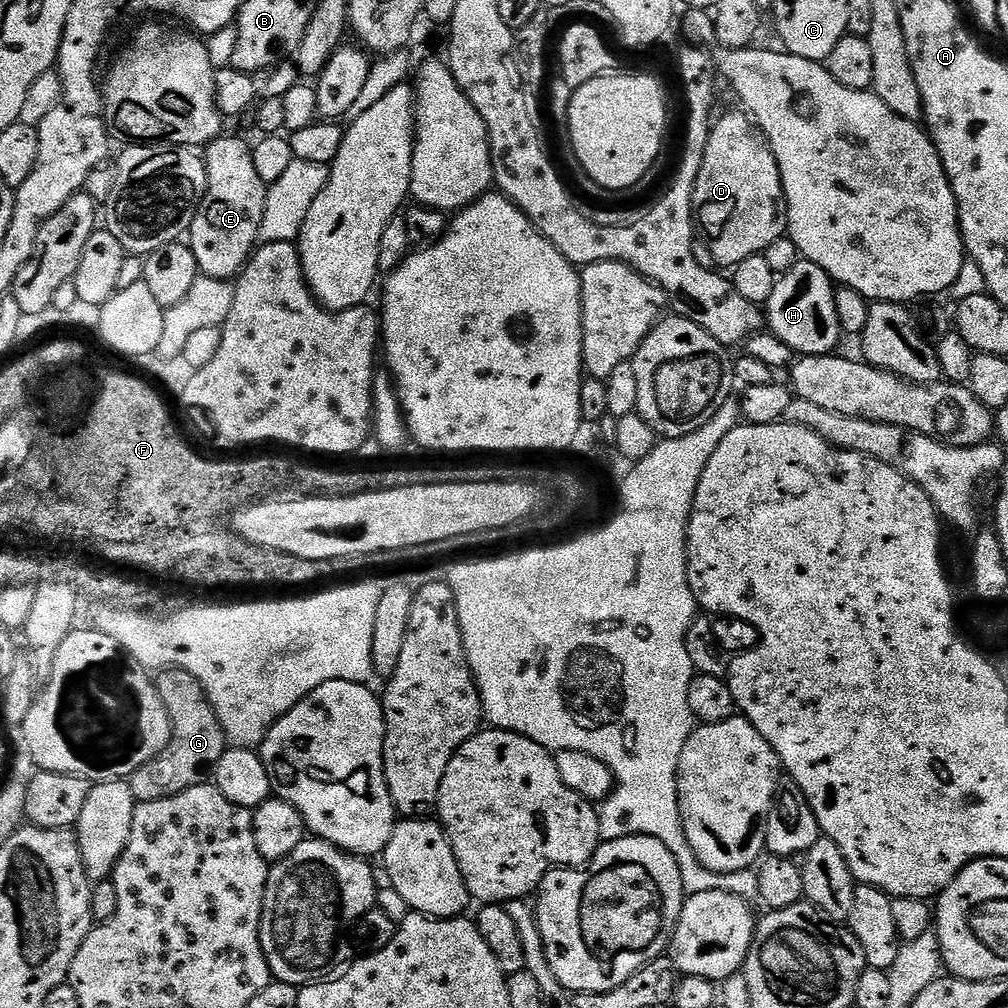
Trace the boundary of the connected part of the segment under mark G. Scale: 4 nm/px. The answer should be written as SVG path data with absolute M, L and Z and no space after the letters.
M165 666L155 673L154 683L172 718L172 737L153 760L127 779L134 798L141 804L177 796L205 783L226 751L222 726L194 674L175 666Z

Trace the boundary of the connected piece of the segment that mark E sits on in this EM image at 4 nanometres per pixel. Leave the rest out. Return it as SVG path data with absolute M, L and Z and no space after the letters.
M227 136L213 140L203 153L208 189L190 229L190 247L203 275L231 281L240 275L240 269L248 263L260 240L266 195L263 191L256 192L258 181L250 144Z

